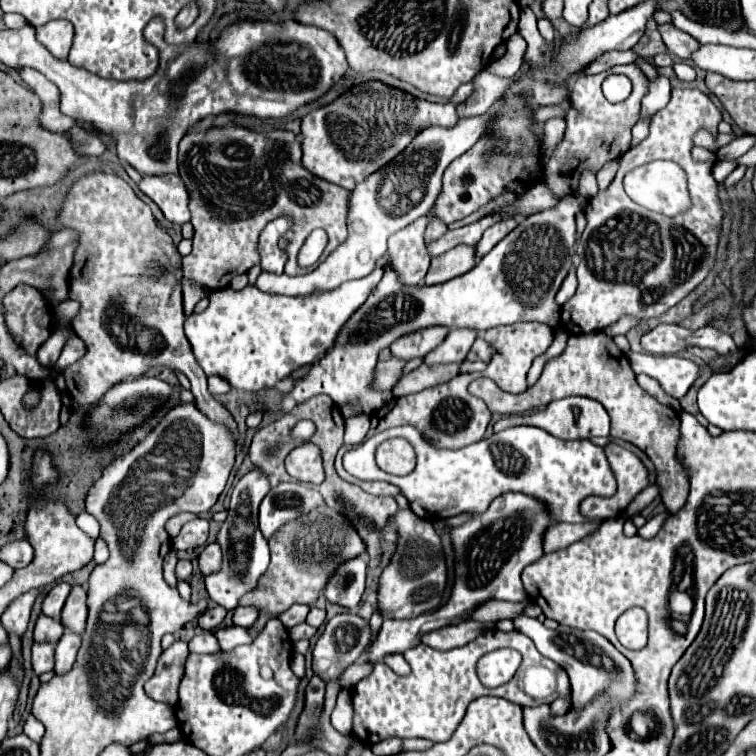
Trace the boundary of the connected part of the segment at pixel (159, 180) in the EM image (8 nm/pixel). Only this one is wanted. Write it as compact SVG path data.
M173 174L169 176L143 176L139 190L147 194L173 224L185 224L191 220L189 190L185 182Z

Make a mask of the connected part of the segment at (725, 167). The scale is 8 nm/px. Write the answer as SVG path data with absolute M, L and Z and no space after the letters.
M717 162L717 166L713 168L713 178L723 184L723 180L735 170L735 162Z

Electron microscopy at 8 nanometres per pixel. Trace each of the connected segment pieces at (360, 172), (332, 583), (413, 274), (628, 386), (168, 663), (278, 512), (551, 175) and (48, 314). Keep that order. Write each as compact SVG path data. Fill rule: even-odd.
M379 80L351 86L337 100L321 106L301 120L303 166L323 180L353 190L357 182L381 170L393 156L399 156L417 132L429 126L451 128L457 124L457 106L419 100L409 92L387 86ZM355 182L355 184L353 184Z
M355 556L345 560L329 578L323 596L339 604L347 610L357 610L361 602L361 594L365 590L365 572L367 572L367 562L363 556Z
M423 216L389 238L391 264L405 284L421 284L427 274L431 258L423 258L425 224L427 220Z
M605 332L571 336L563 354L547 360L547 368L543 370L541 378L535 382L531 392L509 394L487 378L472 381L468 391L481 398L491 410L491 414L501 416L523 414L533 408L545 408L551 400L567 396L587 396L601 402L611 418L611 438L621 438L641 448L657 466L657 484L661 486L661 498L667 510L671 514L677 514L683 508L689 496L689 474L677 454L677 446L681 440L679 414L669 406L659 404L637 384L627 356L615 346L613 338Z
M177 640L173 646L163 650L163 654L159 656L155 674L145 684L145 692L149 698L169 706L177 704L179 682L185 672L187 656L189 656L187 642L181 642L181 640Z
M285 482L269 490L259 508L259 530L269 540L285 522L325 506L323 496L299 482Z
M635 64L613 66L607 72L597 76L579 76L571 82L571 108L567 112L567 128L561 144L553 150L553 156L543 166L543 182L547 188L563 200L563 196L571 196L577 192L579 178L583 170L599 172L609 162L615 162L631 148L631 128L637 124L641 116L641 98L647 92L647 78ZM607 74L625 74L633 82L631 96L621 104L611 104L601 92L601 82Z
M19 284L3 298L3 316L9 334L29 356L37 356L39 346L51 336L53 310L45 296L29 284Z

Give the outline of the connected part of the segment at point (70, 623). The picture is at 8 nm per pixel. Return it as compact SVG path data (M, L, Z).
M73 586L63 614L61 614L61 622L65 628L81 634L85 630L85 622L87 622L87 614L89 614L89 606L87 606L87 590L83 586Z

